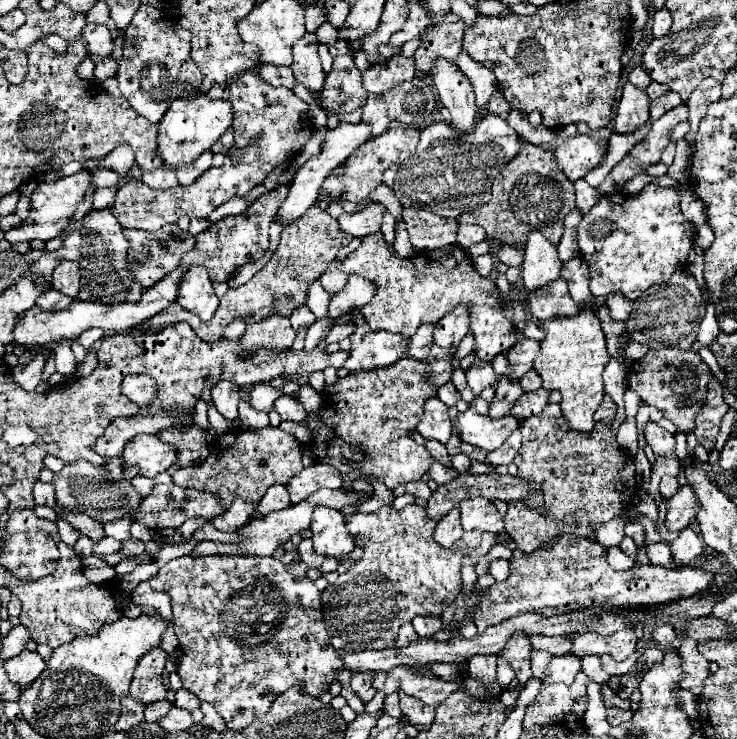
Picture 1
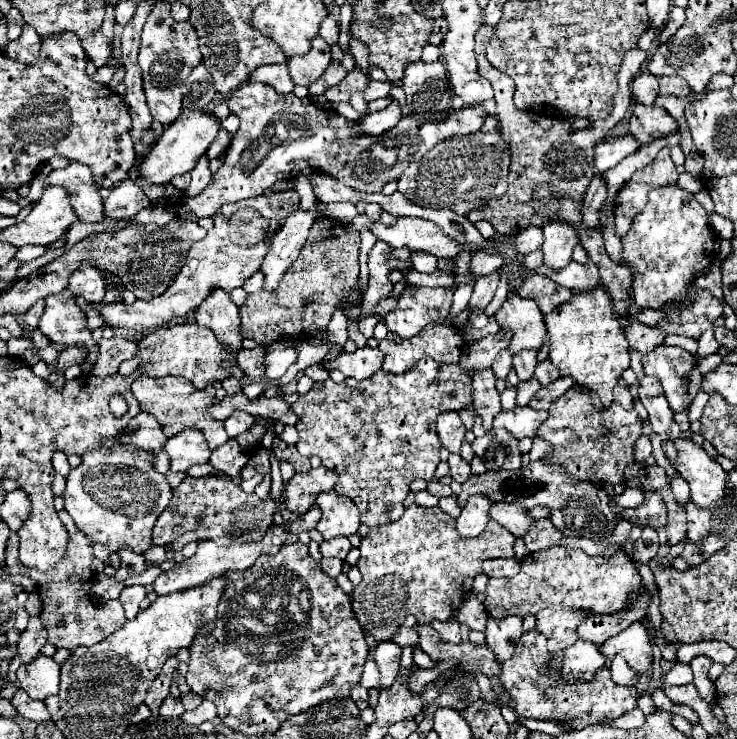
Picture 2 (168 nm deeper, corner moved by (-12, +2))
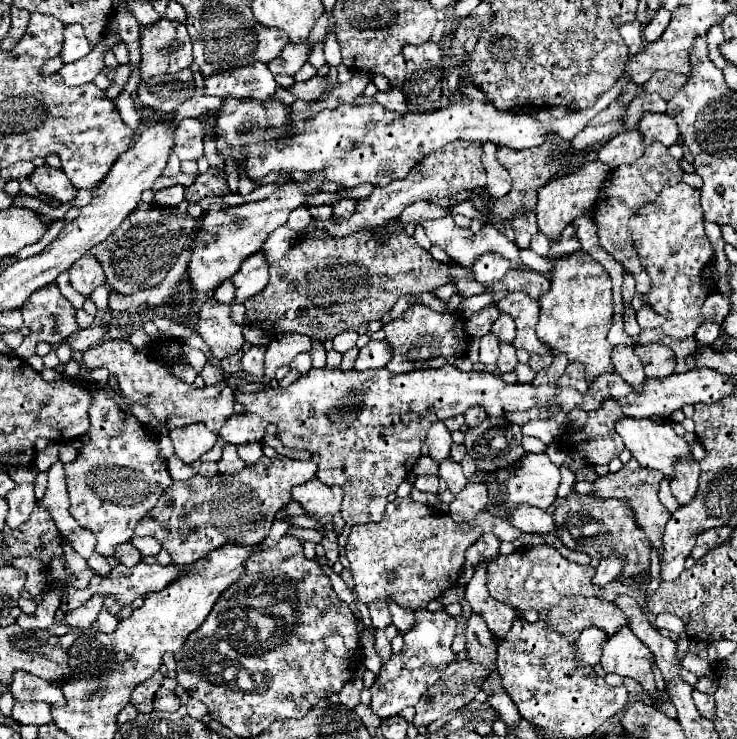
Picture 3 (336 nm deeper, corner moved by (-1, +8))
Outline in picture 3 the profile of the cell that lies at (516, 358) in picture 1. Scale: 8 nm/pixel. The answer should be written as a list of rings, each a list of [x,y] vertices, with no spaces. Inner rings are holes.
[[[501,342],[501,356],[499,356],[499,360],[497,360],[497,368],[499,368],[499,372],[501,372],[501,374],[511,372],[511,370],[515,370],[515,366],[517,366],[515,348],[513,348],[511,344]]]

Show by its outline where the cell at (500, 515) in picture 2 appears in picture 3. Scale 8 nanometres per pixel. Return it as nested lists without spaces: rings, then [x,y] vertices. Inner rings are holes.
[[[521,504],[517,510],[513,510],[509,514],[509,524],[519,528],[521,532],[557,536],[557,524],[553,514],[547,514],[545,510],[533,508],[529,504]]]

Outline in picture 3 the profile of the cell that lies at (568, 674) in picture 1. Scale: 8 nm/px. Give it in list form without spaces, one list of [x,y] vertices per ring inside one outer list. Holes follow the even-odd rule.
[[[585,628],[575,642],[577,646],[577,662],[579,664],[589,664],[595,666],[601,658],[601,644],[607,640],[607,634],[601,632],[599,628]]]

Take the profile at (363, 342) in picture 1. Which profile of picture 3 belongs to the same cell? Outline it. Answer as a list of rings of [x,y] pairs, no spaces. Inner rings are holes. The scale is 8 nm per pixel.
[[[411,304],[407,308],[407,320],[397,318],[383,326],[385,340],[393,346],[393,360],[387,370],[413,372],[417,368],[441,368],[445,364],[455,364],[457,358],[467,356],[471,338],[465,332],[465,320],[457,312],[435,312],[425,304]]]

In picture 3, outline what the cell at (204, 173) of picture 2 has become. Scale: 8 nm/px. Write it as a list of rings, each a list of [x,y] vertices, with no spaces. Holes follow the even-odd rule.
[[[183,186],[163,188],[163,190],[157,190],[155,192],[153,202],[159,204],[159,206],[177,206],[177,204],[183,202],[183,194],[185,194],[185,188]]]

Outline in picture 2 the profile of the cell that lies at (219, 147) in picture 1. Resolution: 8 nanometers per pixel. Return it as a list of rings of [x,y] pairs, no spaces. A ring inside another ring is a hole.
[[[220,130],[218,136],[216,136],[216,140],[212,142],[210,150],[206,150],[206,156],[208,156],[208,158],[216,158],[216,156],[220,156],[224,150],[228,150],[230,142],[232,142],[232,134],[226,132],[226,130]]]

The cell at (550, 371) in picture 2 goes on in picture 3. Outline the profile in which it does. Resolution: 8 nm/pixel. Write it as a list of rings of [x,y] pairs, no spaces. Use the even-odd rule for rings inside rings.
[[[533,354],[529,358],[529,366],[535,370],[535,372],[541,372],[543,368],[547,368],[553,360],[553,354],[547,354],[547,356],[539,356],[539,354]]]

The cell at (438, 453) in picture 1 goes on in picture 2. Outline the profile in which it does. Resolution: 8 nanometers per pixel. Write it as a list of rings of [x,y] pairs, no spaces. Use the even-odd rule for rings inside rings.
[[[450,454],[448,464],[450,464],[450,476],[452,476],[456,482],[462,484],[462,482],[470,476],[470,464],[464,462],[458,454]]]

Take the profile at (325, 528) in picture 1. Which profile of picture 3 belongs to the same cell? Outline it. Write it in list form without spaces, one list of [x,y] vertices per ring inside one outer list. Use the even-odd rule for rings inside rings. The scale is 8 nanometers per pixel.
[[[313,478],[305,484],[295,486],[291,492],[291,498],[299,502],[309,514],[323,518],[323,516],[335,516],[341,512],[343,490],[337,486],[327,486],[317,478]]]

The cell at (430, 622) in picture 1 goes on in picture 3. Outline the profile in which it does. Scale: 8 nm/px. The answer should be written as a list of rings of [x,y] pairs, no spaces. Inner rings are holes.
[[[415,610],[415,626],[403,634],[405,640],[403,650],[389,658],[389,662],[379,672],[375,686],[371,688],[373,694],[371,710],[379,718],[385,720],[389,716],[397,716],[407,706],[415,706],[419,698],[441,678],[441,672],[451,662],[455,662],[457,654],[451,650],[455,626],[457,622],[445,610],[437,610],[437,612]]]

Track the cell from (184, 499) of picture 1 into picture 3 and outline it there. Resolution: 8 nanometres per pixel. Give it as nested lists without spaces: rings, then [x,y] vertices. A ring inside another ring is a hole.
[[[277,454],[273,458],[261,458],[237,474],[217,474],[213,478],[195,474],[167,488],[161,500],[157,500],[157,508],[151,508],[141,524],[137,524],[135,534],[159,540],[173,562],[185,566],[225,544],[261,544],[271,530],[275,512],[291,500],[291,488],[305,484],[315,472],[317,464],[313,460],[299,462]]]

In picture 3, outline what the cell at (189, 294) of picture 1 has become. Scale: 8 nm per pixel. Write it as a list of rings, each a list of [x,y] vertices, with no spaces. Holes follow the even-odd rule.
[[[213,298],[201,304],[197,334],[205,340],[213,358],[223,360],[233,356],[233,352],[239,352],[245,344],[241,330],[243,328],[231,320],[227,304],[219,304]]]

